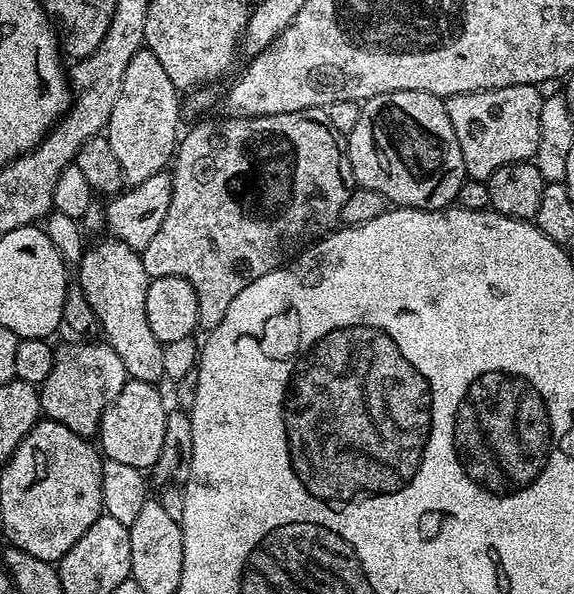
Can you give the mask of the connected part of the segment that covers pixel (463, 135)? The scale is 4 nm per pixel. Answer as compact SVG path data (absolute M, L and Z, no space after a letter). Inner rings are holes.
M504 86L494 90L473 90L469 94L450 94L445 107L455 124L459 148L463 152L465 173L469 178L487 180L499 168L516 162L528 162L536 156L540 138L540 110L543 99L537 86Z

